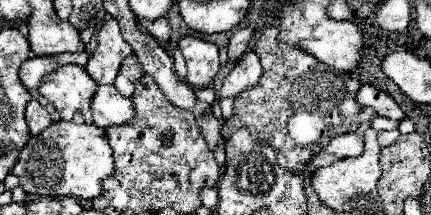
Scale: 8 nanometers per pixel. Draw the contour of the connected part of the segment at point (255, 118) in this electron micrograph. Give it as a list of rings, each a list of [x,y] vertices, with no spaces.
[[[276,27],[264,29],[252,51],[260,57],[262,77],[256,87],[248,89],[234,101],[234,117],[240,127],[224,127],[224,139],[226,131],[246,127],[254,139],[276,151],[280,167],[296,171],[318,155],[334,135],[354,133],[362,123],[376,117],[370,107],[362,107],[356,101],[356,93],[362,85],[360,79],[324,67],[324,63],[296,47],[278,43]]]

